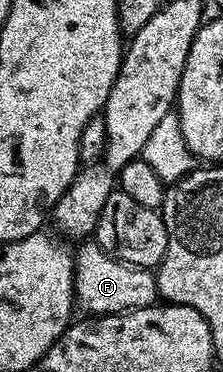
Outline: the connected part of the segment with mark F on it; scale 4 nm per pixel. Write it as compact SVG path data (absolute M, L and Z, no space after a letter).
M90 243L75 253L73 267L73 292L78 306L86 309L89 315L108 315L111 313L128 313L131 309L146 309L158 300L157 279L153 269L141 269L138 265L124 265L116 261L108 253L102 251L100 245Z

